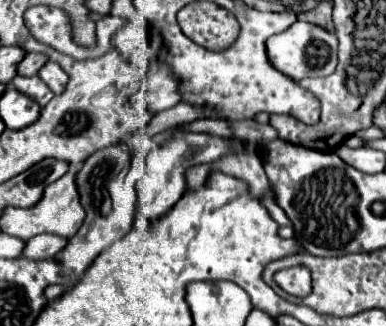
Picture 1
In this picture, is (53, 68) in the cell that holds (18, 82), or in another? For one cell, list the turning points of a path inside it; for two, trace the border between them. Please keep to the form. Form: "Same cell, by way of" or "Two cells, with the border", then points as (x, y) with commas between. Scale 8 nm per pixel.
Two cells, with the border (38, 76), (42, 78), (42, 81), (46, 83), (46, 85), (51, 89), (51, 92), (55, 96)

